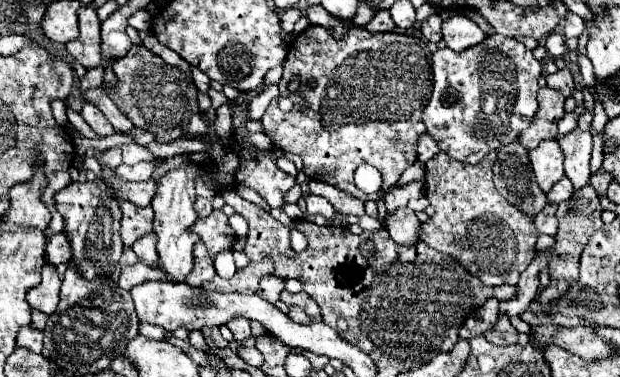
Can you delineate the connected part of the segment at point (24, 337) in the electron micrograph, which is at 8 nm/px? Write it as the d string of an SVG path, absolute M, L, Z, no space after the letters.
M32 325L20 329L20 333L18 333L18 337L16 337L16 345L28 347L30 351L40 353L42 347L44 347L44 343L42 343L42 331L40 331L40 329L36 331Z

